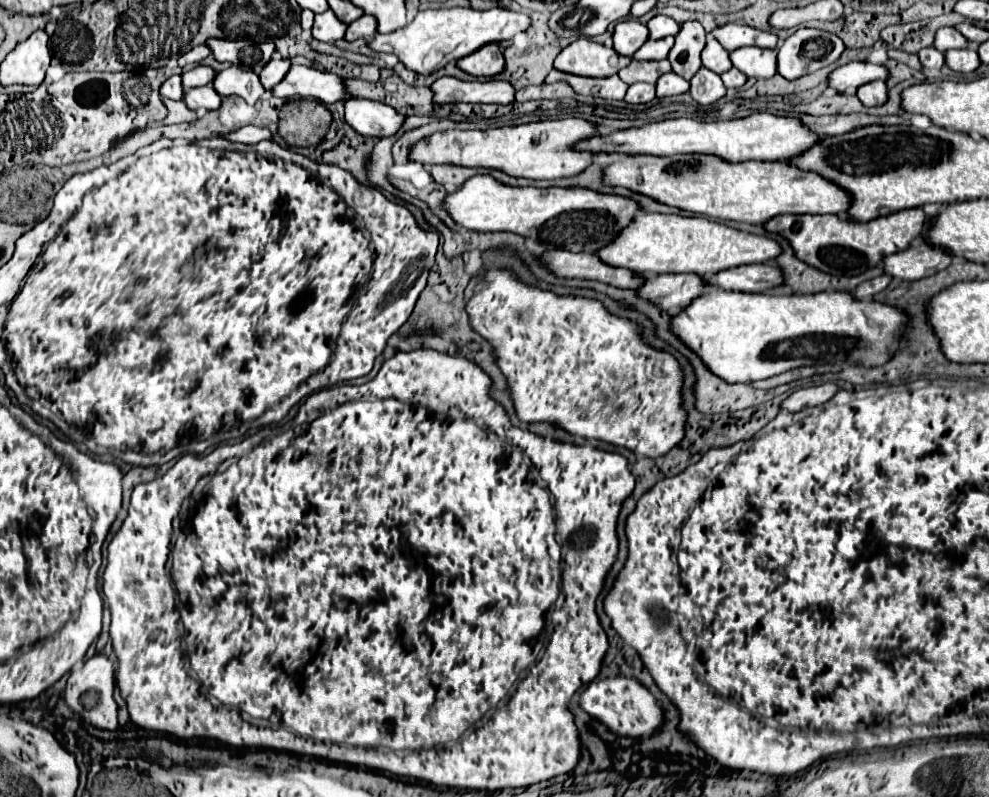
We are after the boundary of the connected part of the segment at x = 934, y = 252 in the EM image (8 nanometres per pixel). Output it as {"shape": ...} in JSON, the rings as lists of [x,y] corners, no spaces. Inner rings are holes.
{"shape":[[[923,240],[913,242],[907,250],[883,258],[883,272],[899,280],[921,280],[951,264],[951,256]]]}

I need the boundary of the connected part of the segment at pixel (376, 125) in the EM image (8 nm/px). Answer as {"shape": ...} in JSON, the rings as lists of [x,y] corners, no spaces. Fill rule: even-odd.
{"shape":[[[351,98],[345,102],[345,122],[365,138],[383,138],[399,130],[405,116],[387,104]]]}

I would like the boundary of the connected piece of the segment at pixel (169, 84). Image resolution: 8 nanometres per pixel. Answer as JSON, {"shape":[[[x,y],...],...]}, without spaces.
{"shape":[[[171,76],[161,84],[161,96],[169,100],[181,100],[183,98],[183,86],[179,76]]]}

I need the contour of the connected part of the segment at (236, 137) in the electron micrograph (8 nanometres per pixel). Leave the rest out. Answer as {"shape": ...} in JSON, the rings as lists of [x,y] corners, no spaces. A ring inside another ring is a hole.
{"shape":[[[243,126],[235,132],[223,134],[229,142],[241,142],[241,144],[257,144],[261,140],[271,140],[271,132],[267,128],[257,128],[257,126]]]}

